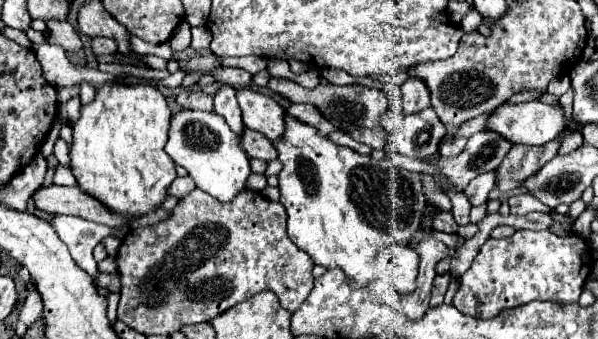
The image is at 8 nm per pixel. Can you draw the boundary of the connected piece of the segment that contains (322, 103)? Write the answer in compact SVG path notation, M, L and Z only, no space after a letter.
M270 77L268 87L274 93L280 93L282 97L288 97L292 103L316 105L324 113L324 117L328 117L336 127L340 127L346 133L350 133L358 127L368 127L368 129L380 127L380 119L388 111L386 91L380 91L380 89L354 89L354 85L338 87L338 85L330 85L330 83L328 85L318 85L316 89L304 89L298 83L294 83L290 79L282 79L282 77Z

